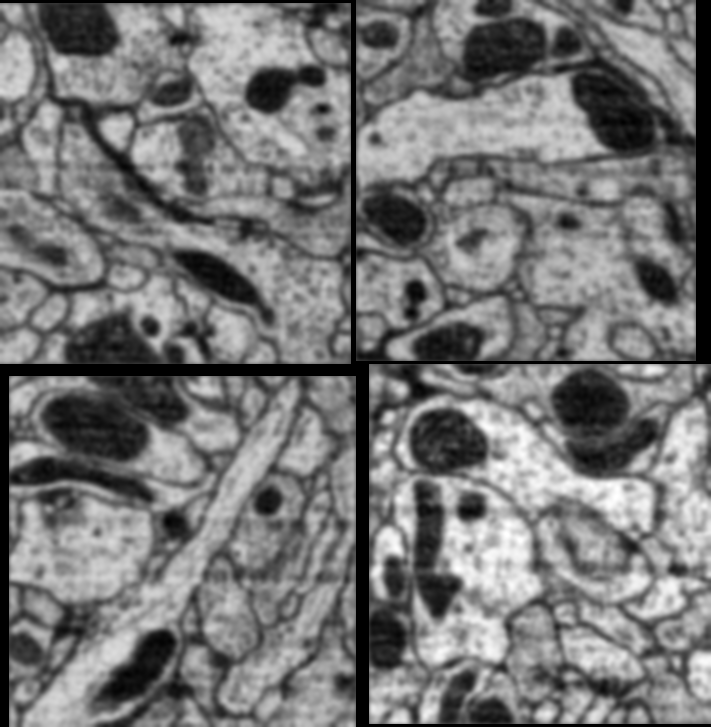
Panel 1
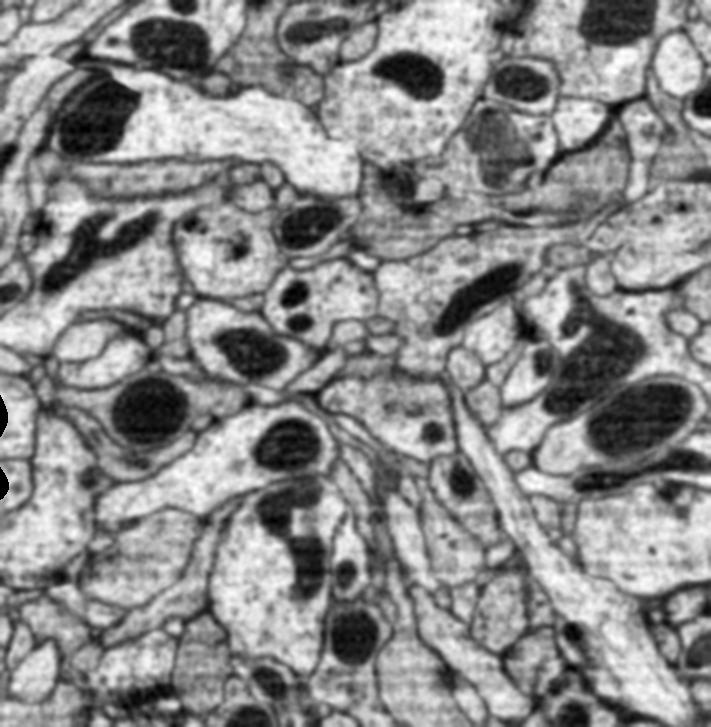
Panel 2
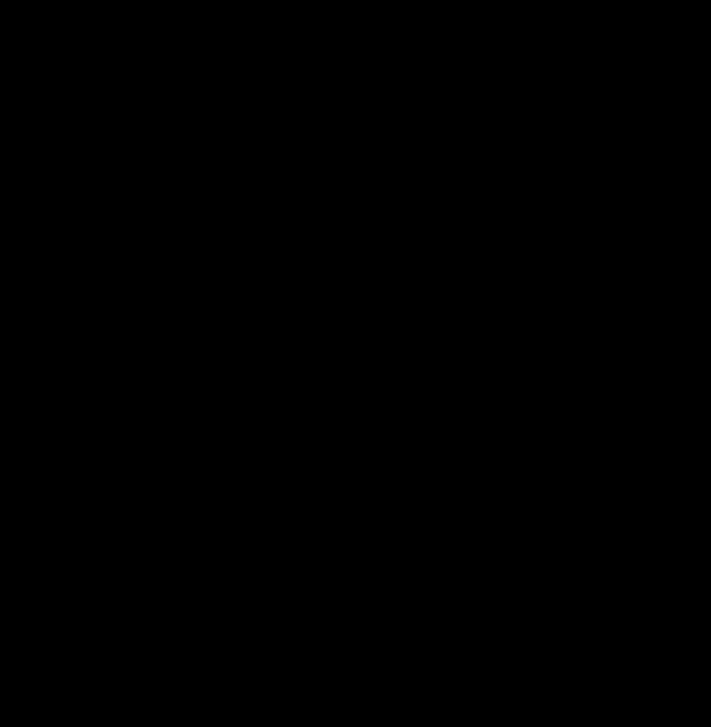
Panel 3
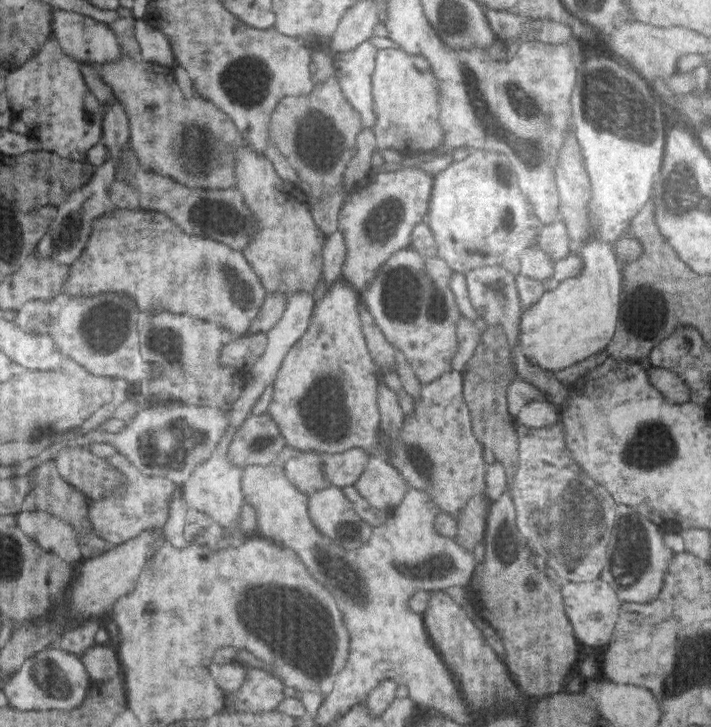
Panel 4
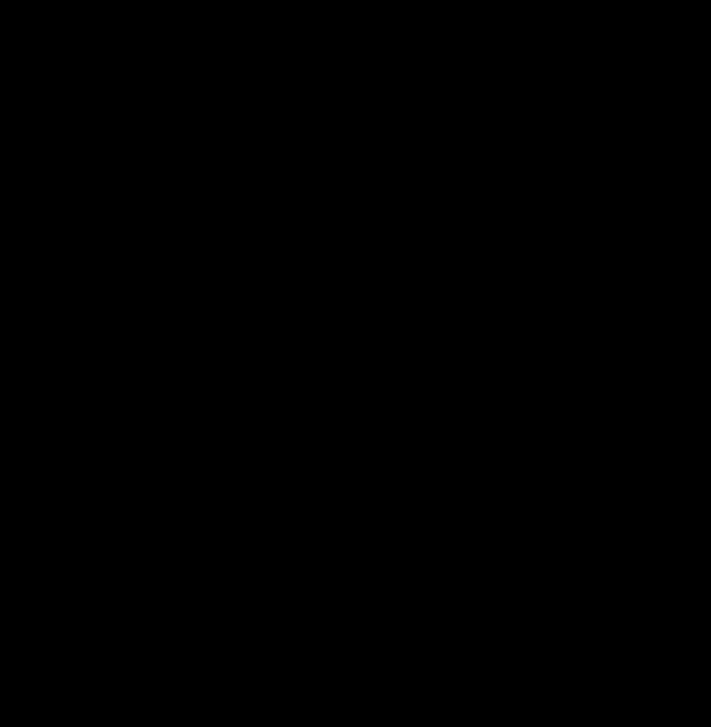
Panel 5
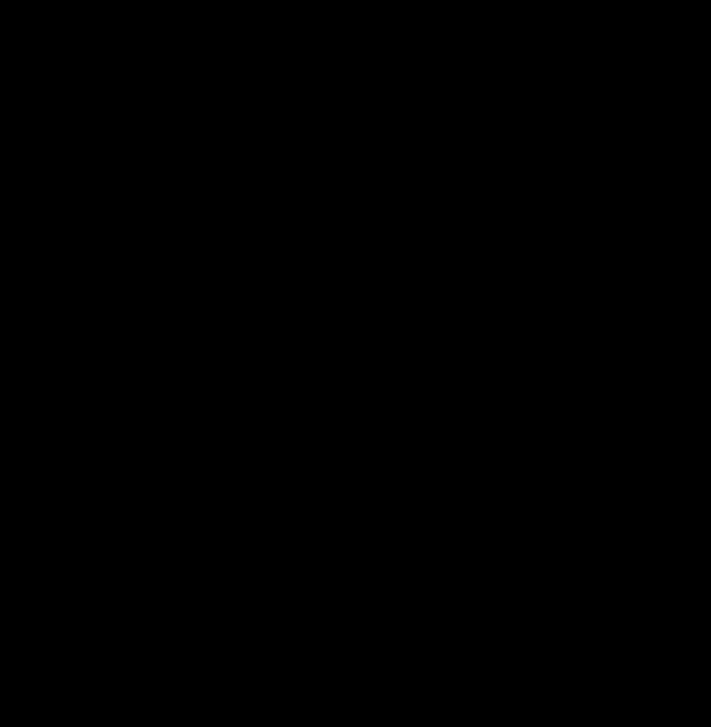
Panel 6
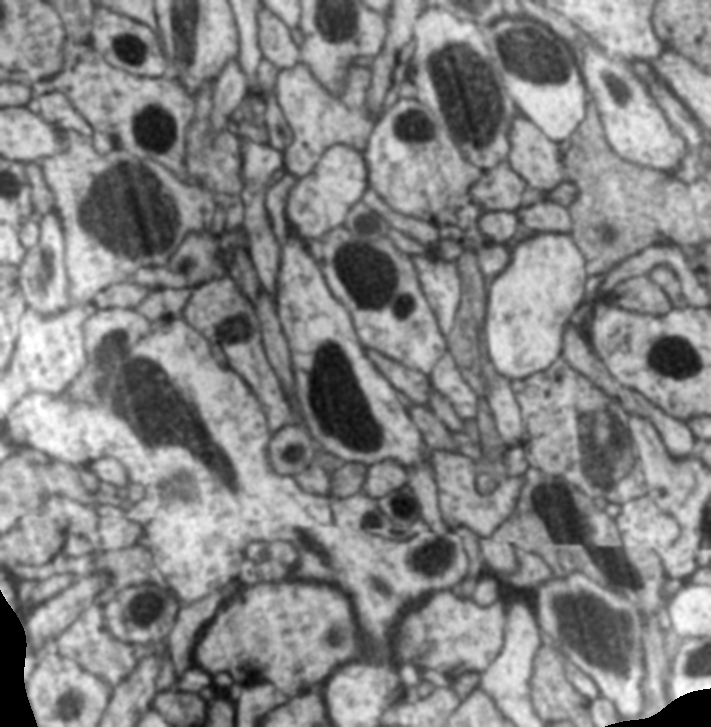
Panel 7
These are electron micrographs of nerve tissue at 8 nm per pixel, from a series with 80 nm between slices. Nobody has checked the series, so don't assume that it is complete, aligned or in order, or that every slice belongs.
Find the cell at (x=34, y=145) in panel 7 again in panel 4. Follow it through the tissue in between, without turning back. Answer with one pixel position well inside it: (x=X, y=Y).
(x=87, y=42)

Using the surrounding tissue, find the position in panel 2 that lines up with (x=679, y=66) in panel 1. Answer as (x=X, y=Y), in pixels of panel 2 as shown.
(x=30, y=73)

